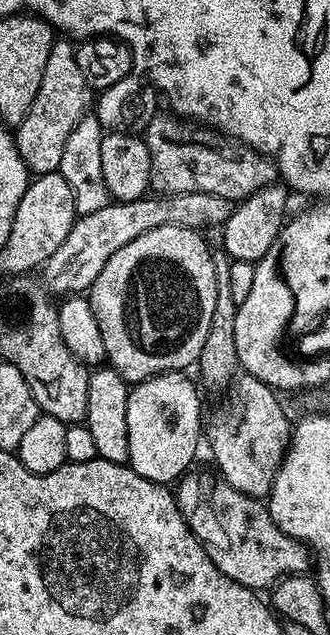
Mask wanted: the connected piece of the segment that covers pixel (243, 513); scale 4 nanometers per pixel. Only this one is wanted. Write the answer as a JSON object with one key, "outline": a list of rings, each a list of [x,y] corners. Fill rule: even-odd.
{"outline":[[[215,471],[196,472],[185,473],[175,486],[176,506],[181,511],[186,511],[188,526],[191,527],[193,535],[203,543],[206,555],[210,555],[214,567],[218,567],[222,575],[234,579],[253,591],[261,591],[260,589],[268,591],[284,577],[304,575],[309,572],[310,553],[304,542],[296,541],[278,529],[267,504],[261,498],[242,495],[242,491],[234,491],[234,487],[230,487],[230,483],[223,481],[220,474]]]}

